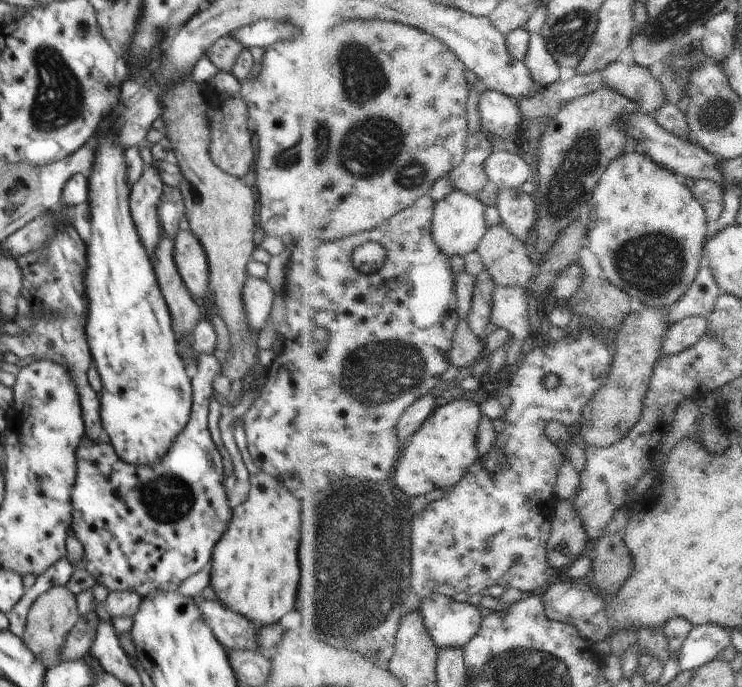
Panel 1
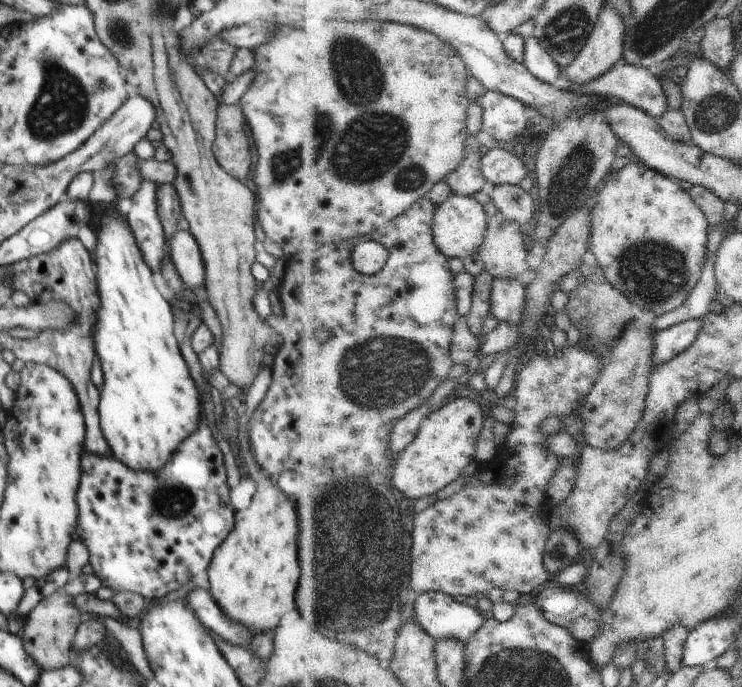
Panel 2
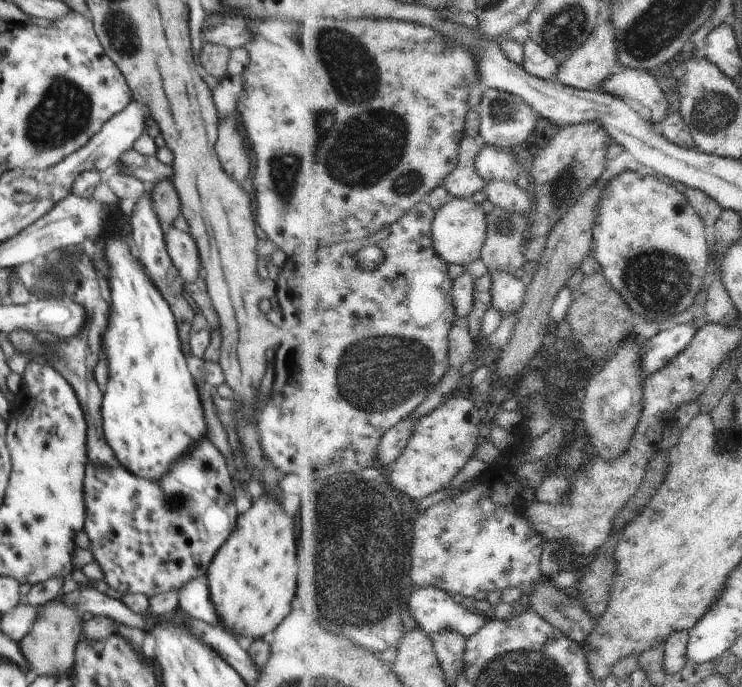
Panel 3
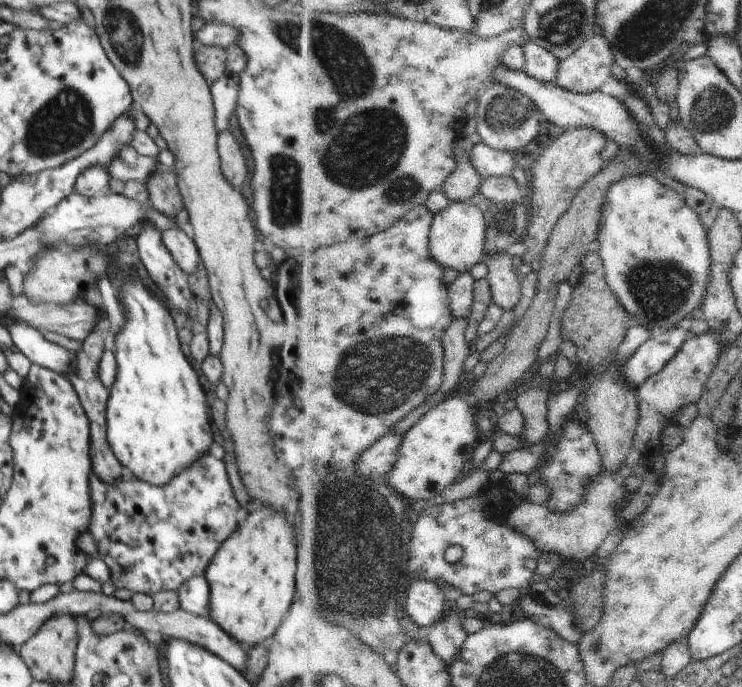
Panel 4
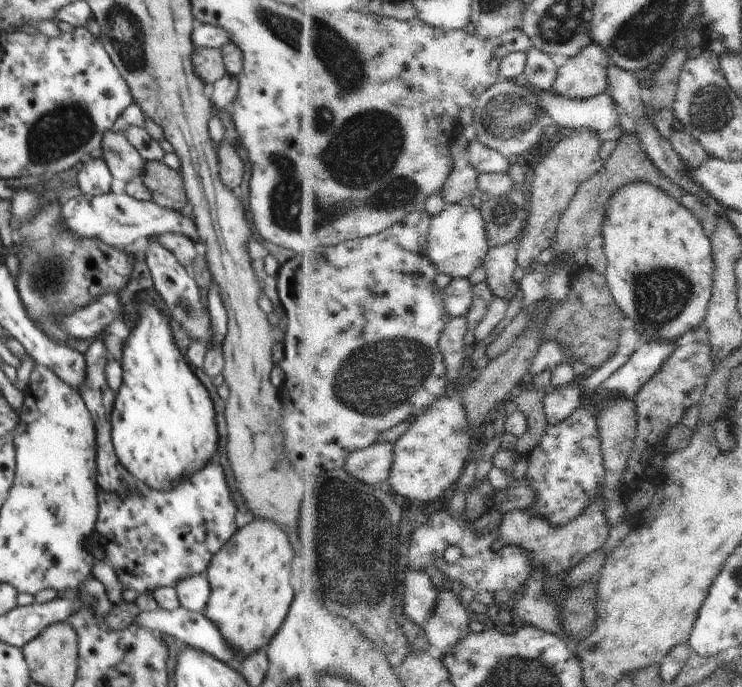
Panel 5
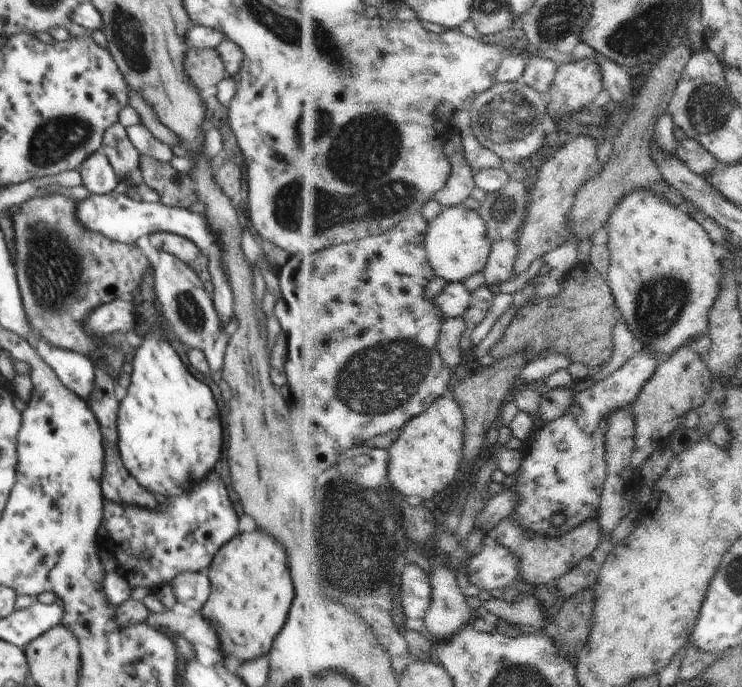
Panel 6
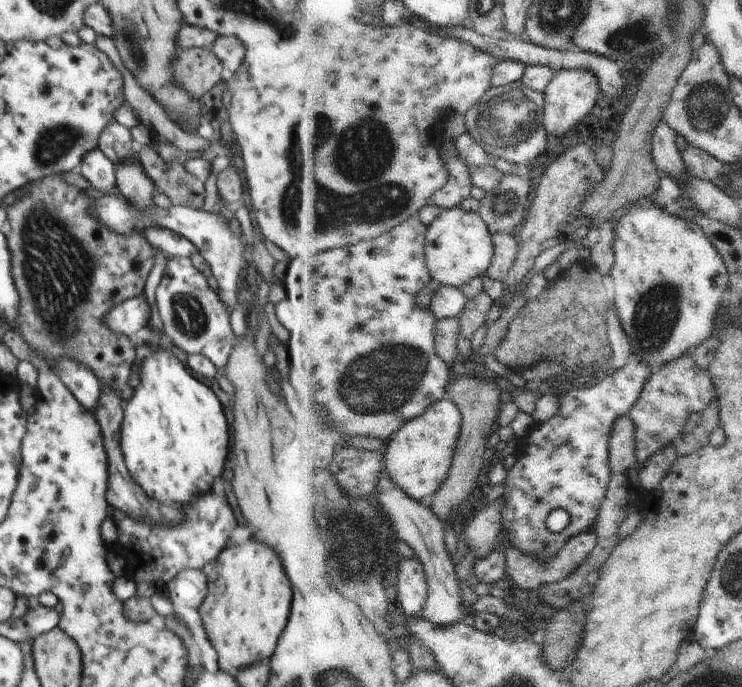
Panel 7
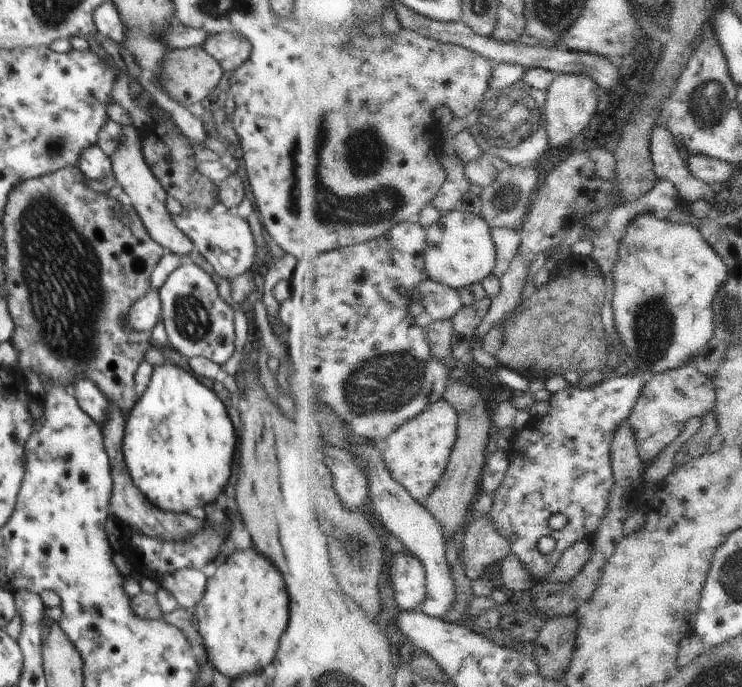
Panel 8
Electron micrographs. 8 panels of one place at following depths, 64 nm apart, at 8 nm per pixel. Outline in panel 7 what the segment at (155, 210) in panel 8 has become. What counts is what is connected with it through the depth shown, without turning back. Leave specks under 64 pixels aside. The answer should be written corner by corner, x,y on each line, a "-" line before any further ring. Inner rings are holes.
128,159
115,164
115,184
129,200
129,204
139,211
152,206
152,198
158,192
156,185
149,179
139,159
-
148,225
143,234
155,249
170,258
189,257
197,251
191,240
168,227

